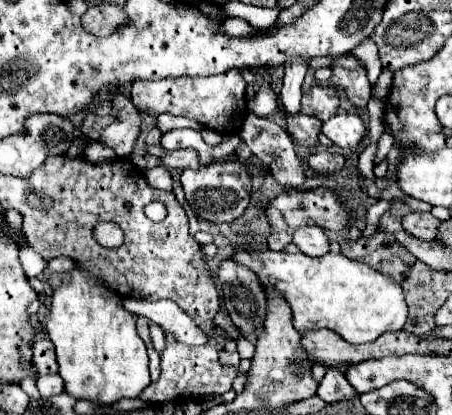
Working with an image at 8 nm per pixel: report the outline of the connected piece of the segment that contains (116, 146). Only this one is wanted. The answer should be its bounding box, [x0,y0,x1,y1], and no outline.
[99,94,141,158]

